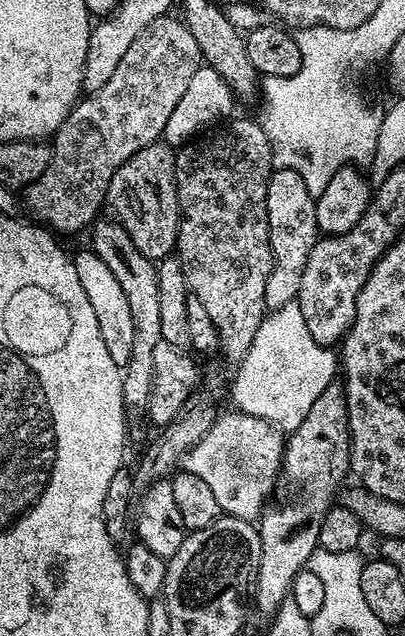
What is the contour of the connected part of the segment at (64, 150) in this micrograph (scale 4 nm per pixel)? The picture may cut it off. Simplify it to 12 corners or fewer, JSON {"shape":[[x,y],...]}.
{"shape":[[148,24],[53,135],[25,210],[86,231],[113,172],[162,139],[204,61]]}

